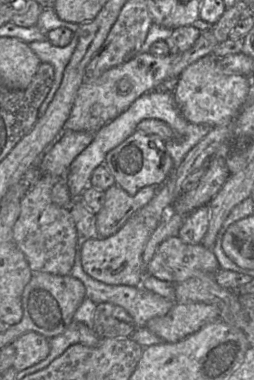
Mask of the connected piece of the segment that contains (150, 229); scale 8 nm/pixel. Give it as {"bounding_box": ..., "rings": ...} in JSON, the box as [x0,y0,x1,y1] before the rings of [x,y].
{"bounding_box":[80,171,174,286],"rings":[[[174,171],[158,189],[152,200],[135,212],[127,222],[109,237],[86,240],[80,247],[80,258],[84,271],[92,278],[110,285],[139,286],[145,276],[142,254],[150,236],[171,211],[174,202]]]}

